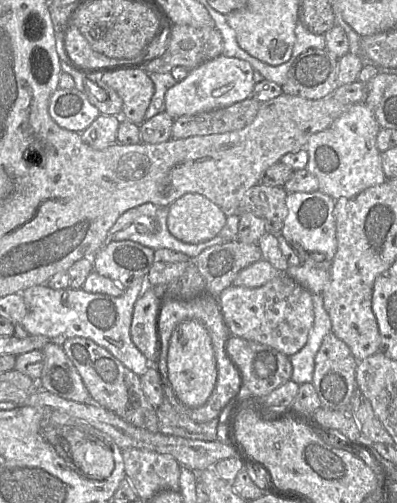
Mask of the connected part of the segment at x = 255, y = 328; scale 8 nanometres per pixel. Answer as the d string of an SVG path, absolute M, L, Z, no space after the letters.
M285 273L258 288L232 284L218 300L233 335L267 345L288 357L303 348L313 326L312 293Z

